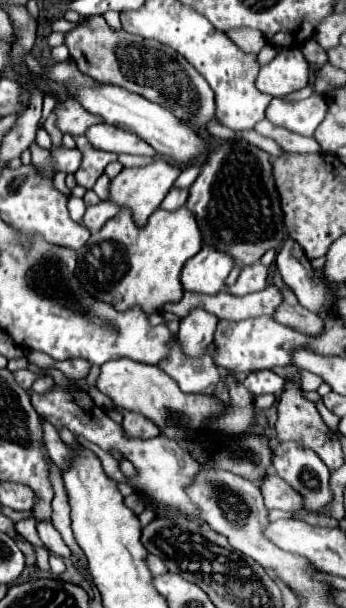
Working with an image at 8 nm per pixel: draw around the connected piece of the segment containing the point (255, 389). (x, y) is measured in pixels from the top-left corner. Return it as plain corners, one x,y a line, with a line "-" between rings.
254,371
244,379
244,387
252,395
264,395
264,393
280,395
284,389
284,383
286,381
280,375
276,375
274,371

